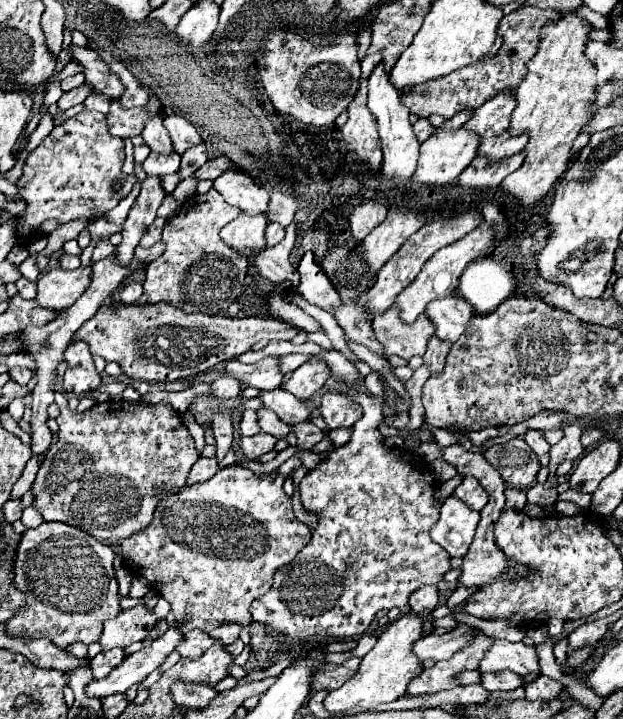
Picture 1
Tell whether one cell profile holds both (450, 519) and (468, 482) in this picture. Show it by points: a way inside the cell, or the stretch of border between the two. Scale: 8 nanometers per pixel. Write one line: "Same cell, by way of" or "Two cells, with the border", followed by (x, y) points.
Two cells, with the border (454, 496), (458, 497), (461, 501), (463, 501), (464, 504), (467, 504), (471, 509), (480, 512)

